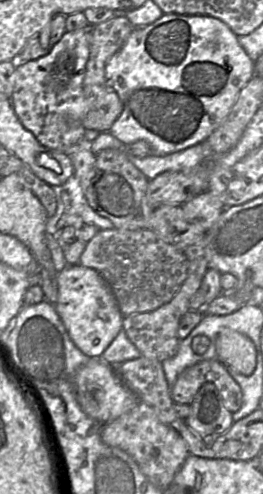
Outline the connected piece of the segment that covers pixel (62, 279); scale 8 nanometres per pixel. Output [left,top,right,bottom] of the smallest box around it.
[54,265,123,357]

